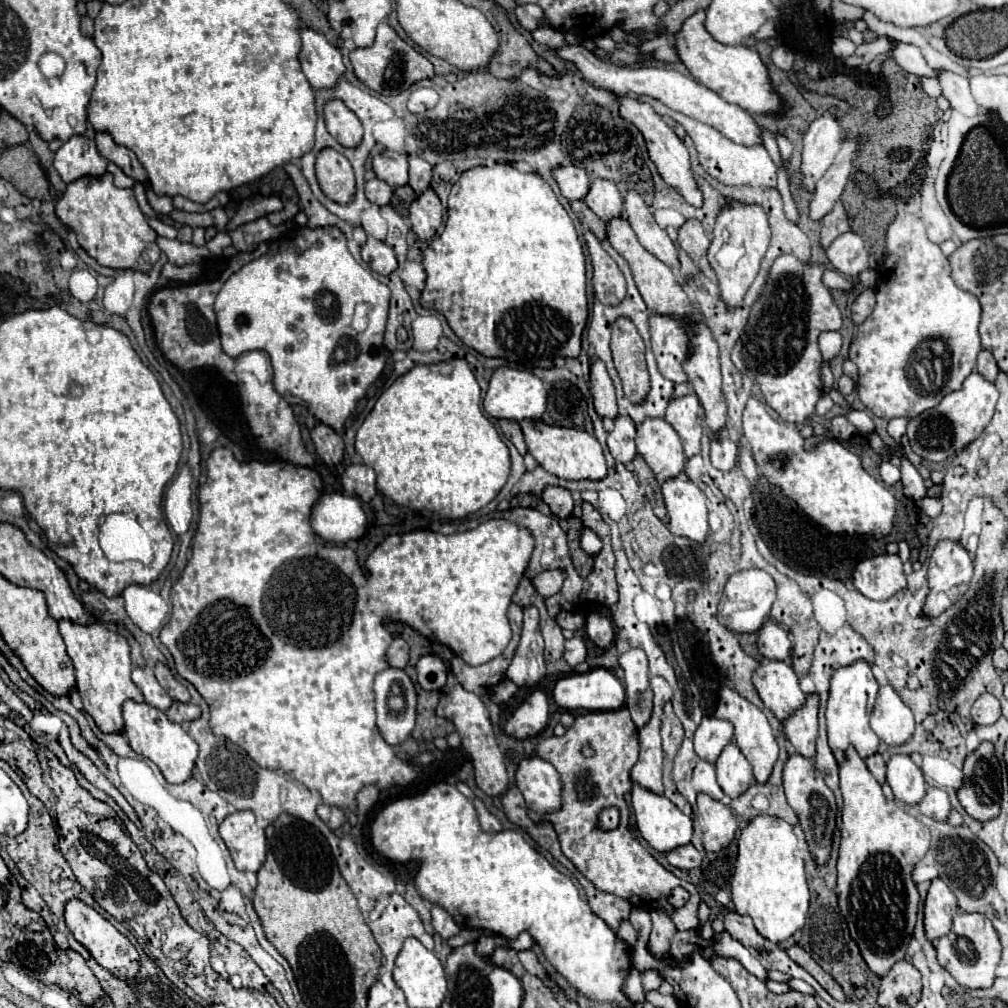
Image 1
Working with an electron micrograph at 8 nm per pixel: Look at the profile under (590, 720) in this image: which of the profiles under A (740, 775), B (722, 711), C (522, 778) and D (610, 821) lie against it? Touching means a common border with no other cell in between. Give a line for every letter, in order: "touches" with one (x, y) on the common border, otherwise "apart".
A: apart
B: apart
C: touches (560, 784)
D: touches (612, 829)

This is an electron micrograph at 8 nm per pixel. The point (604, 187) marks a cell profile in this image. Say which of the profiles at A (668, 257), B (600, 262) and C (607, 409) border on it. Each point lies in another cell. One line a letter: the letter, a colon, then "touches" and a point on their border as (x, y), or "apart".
A: touches (622, 203)
B: apart
C: apart

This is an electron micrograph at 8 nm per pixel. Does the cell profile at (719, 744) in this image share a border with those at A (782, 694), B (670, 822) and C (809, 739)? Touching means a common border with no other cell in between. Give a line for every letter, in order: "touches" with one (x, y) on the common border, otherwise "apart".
A: apart
B: apart
C: apart

